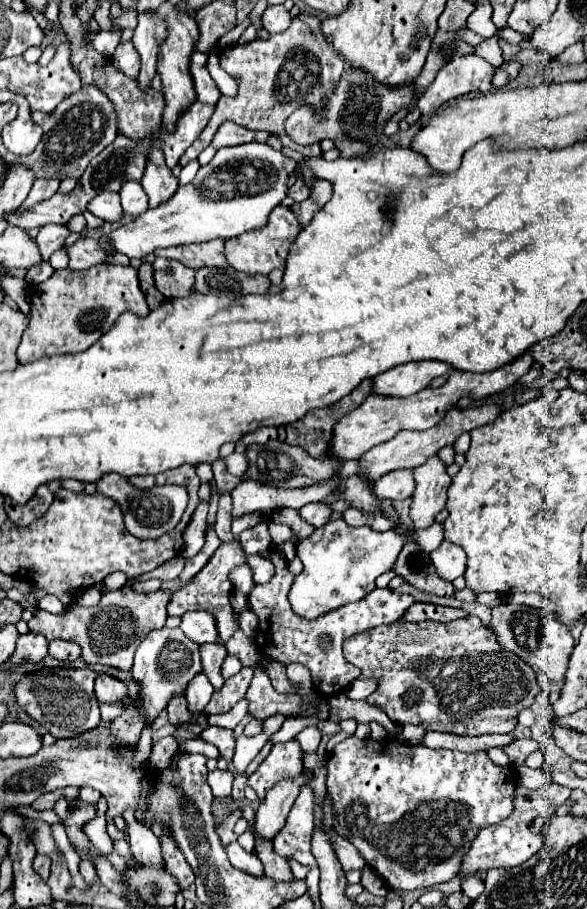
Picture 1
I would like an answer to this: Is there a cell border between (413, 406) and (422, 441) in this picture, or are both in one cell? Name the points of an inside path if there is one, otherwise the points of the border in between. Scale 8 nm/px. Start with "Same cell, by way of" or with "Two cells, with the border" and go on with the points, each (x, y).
Two cells, with the border (358, 460), (366, 451), (372, 450), (383, 442), (392, 440), (402, 431), (425, 431), (436, 426), (445, 417), (447, 410), (455, 406)

